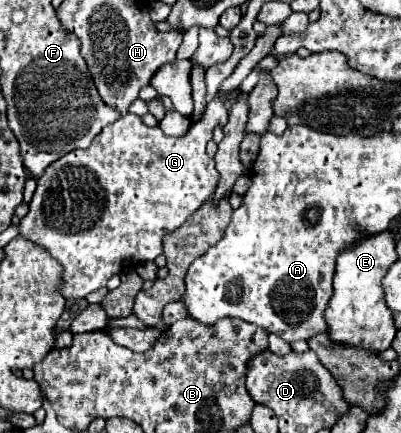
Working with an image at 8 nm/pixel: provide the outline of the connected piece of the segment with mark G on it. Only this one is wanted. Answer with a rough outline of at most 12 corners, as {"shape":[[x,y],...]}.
{"shape":[[218,92],[180,138],[126,114],[46,168],[20,236],[64,298],[162,254],[214,194]]}

